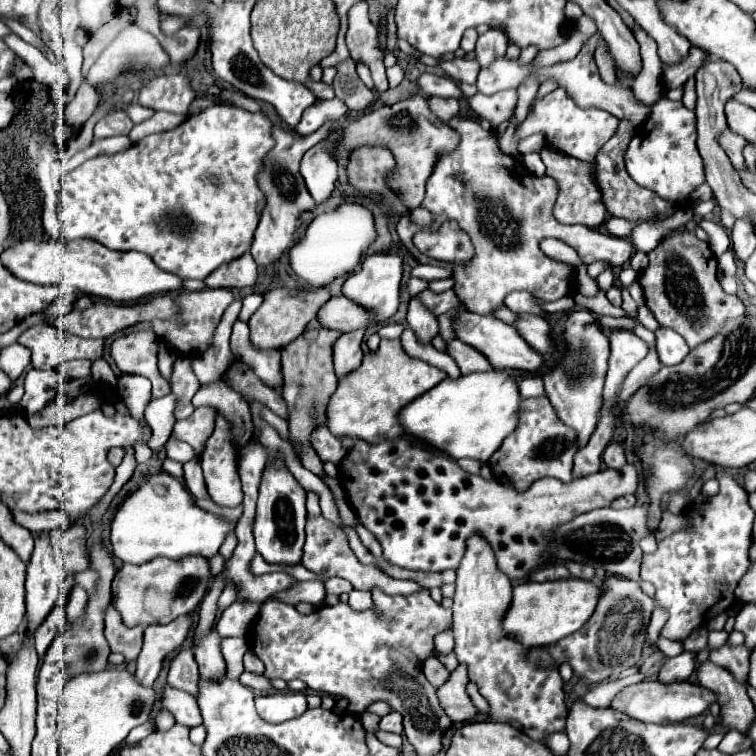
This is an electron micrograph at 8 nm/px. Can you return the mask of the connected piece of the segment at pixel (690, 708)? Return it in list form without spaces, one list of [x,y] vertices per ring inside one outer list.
[[[640,681],[636,685],[626,687],[622,693],[618,693],[612,701],[612,707],[644,723],[680,723],[684,719],[706,713],[712,703],[716,703],[716,695],[712,691],[706,691],[706,687],[700,687],[688,681],[682,681],[682,683]]]

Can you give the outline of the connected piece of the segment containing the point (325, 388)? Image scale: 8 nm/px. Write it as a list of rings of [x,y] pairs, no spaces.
[[[316,319],[306,327],[306,331],[288,343],[282,349],[282,373],[284,373],[284,389],[282,397],[290,409],[290,443],[296,455],[302,453],[302,447],[310,445],[310,435],[316,427],[326,425],[326,407],[336,391],[336,375],[332,369],[332,345],[334,339],[342,335],[340,331],[332,331],[322,327]]]

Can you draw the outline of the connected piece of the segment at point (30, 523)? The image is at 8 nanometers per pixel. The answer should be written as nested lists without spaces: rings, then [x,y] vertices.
[[[52,509],[49,512],[33,514],[20,512],[20,515],[14,514],[14,521],[32,532],[72,527],[72,517],[64,509]]]

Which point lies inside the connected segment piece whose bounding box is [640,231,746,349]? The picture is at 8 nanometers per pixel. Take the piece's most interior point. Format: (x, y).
(680, 284)

